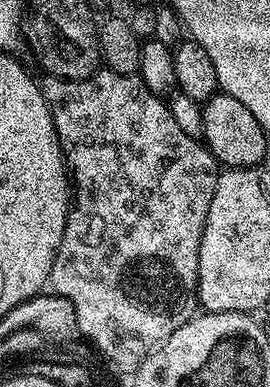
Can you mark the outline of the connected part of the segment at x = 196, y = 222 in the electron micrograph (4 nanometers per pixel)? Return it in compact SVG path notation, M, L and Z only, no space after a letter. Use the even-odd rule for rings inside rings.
M107 67L101 68L87 81L67 81L61 77L45 76L42 81L44 98L60 140L60 149L64 152L64 160L70 170L70 181L74 186L74 196L70 201L66 227L62 231L62 243L56 252L52 264L50 289L53 294L65 297L74 305L77 316L79 336L89 337L108 361L114 359L120 365L129 365L133 371L144 362L146 351L159 347L168 340L178 327L191 321L198 309L198 290L200 288L200 240L206 227L206 215L210 211L210 199L214 199L214 187L218 176L218 162L208 146L197 138L186 135L178 123L174 123L171 108L156 94L151 93L139 76L118 75Z

